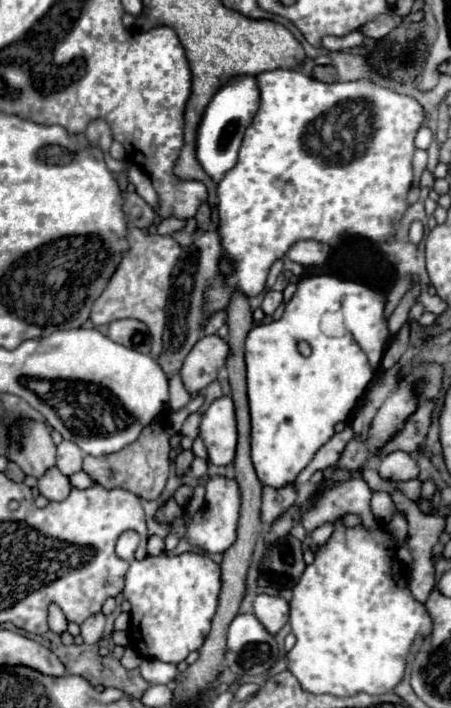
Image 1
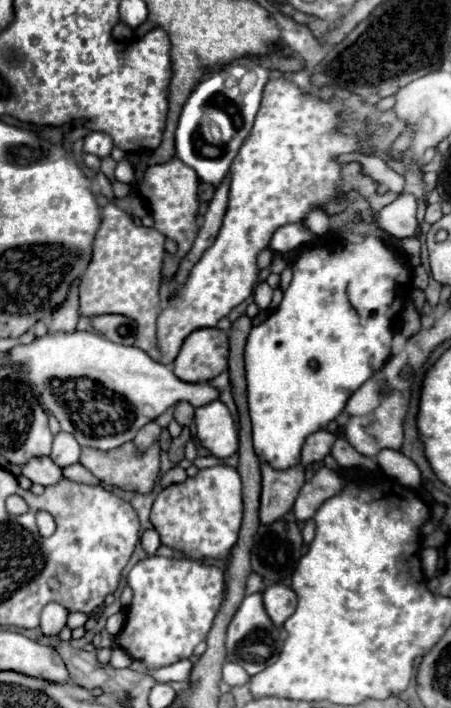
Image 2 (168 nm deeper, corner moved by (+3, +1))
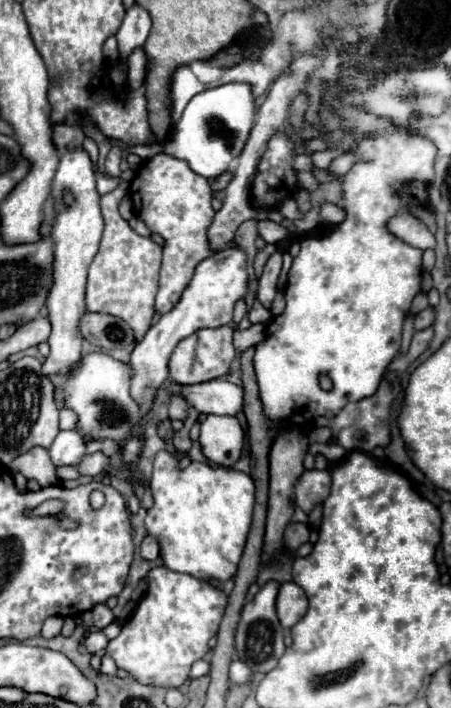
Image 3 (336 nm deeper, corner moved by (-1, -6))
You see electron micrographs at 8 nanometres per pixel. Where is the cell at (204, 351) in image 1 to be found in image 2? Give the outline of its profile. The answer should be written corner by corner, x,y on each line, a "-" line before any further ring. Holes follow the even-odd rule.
201,328
183,342
183,348
173,362
173,372
183,382
211,382
227,370
227,356
227,334
219,328

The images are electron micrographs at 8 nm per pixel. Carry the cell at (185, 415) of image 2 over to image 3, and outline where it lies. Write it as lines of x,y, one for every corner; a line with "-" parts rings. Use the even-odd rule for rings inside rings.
171,395
169,401
169,419
185,419
187,417
187,401
183,395

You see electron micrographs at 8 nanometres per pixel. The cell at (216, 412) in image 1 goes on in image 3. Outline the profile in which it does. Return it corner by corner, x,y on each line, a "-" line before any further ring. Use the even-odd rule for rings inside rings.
207,415
207,419
201,423
201,451
215,465
233,467
241,457
243,439
245,433
235,417

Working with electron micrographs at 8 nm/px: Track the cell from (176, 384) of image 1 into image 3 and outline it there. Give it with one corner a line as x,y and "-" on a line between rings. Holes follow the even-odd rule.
121,181
119,187
101,197
101,213
105,219
105,231
101,237
99,251
89,265
87,277
87,311
109,313
121,317
137,335
137,341
147,333
151,319
155,315
155,295
159,283
159,267
161,267
161,245
153,243
149,237
137,235
129,223
119,215
119,201
127,195
129,183

